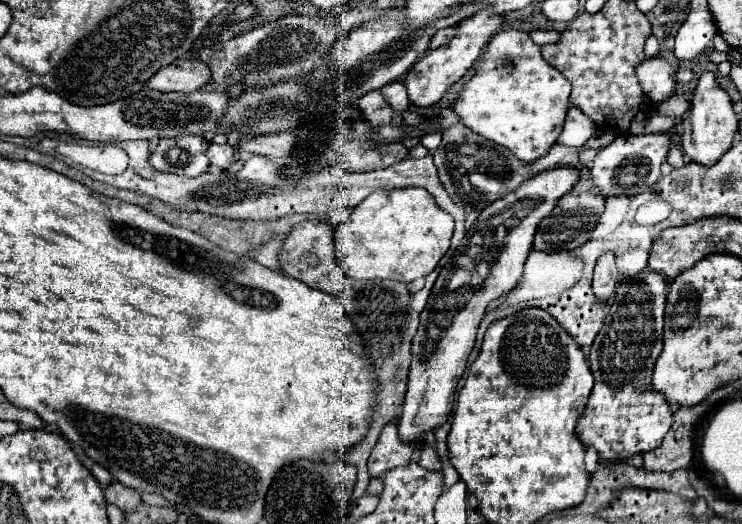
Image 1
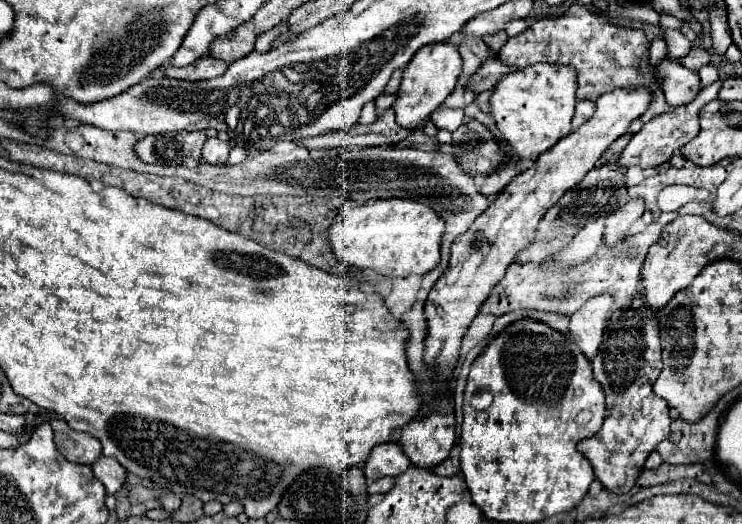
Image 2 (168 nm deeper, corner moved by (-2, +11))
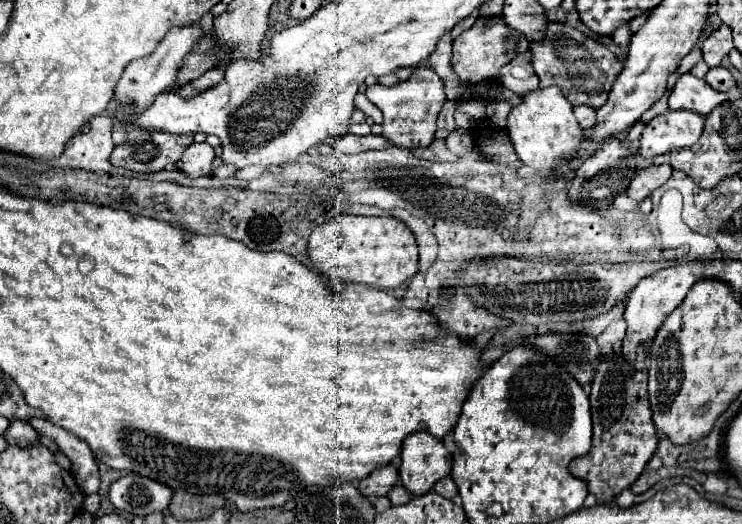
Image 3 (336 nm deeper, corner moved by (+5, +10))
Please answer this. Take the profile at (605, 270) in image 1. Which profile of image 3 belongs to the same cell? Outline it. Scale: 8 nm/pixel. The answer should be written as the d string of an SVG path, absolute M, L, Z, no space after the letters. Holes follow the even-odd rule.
M668 163L664 165L648 165L640 169L628 187L628 197L632 197L636 203L642 203L654 189L664 185L672 175L672 167Z

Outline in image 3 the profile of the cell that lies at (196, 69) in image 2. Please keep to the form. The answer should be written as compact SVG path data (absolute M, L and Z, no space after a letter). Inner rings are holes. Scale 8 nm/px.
M212 67L202 77L198 77L196 81L190 81L188 85L182 85L176 93L180 93L182 97L192 97L196 93L202 93L204 89L210 89L212 85L220 83L222 79L224 79L224 69L222 67Z

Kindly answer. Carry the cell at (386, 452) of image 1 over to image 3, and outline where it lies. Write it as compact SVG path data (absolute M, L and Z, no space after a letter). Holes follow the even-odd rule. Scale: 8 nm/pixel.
M388 463L388 465L380 465L368 477L364 477L358 483L358 489L366 497L378 497L378 495L388 495L388 491L396 483L398 483L398 469L394 463Z

